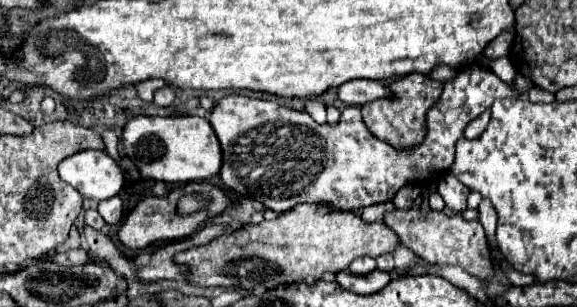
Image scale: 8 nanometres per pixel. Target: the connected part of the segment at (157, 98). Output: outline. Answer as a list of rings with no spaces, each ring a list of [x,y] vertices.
[[[164,86],[164,88],[156,90],[156,94],[154,94],[154,102],[156,102],[158,106],[170,106],[172,100],[174,100],[174,96],[176,96],[176,90],[170,88],[170,86]]]

